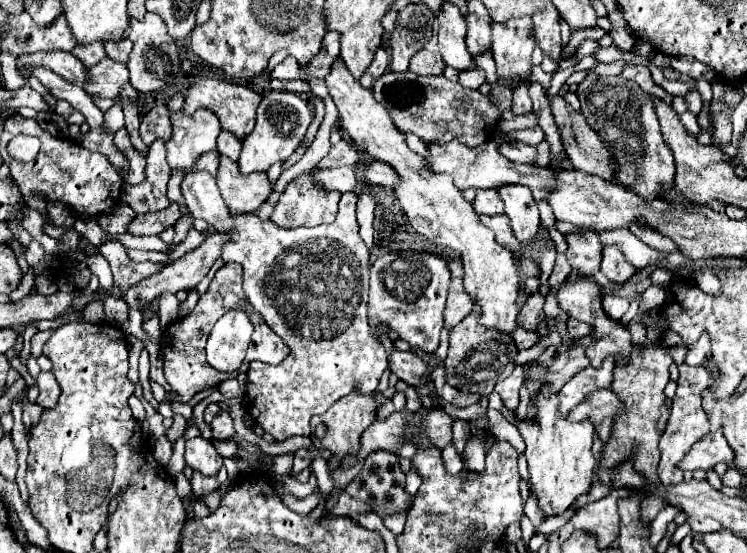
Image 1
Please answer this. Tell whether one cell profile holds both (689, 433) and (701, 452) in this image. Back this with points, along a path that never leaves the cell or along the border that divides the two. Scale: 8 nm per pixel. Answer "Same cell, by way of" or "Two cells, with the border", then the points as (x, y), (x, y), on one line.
Two cells, with the border (684, 471), (679, 468), (681, 460), (687, 455), (687, 452), (693, 447), (695, 442), (702, 440), (710, 433)

